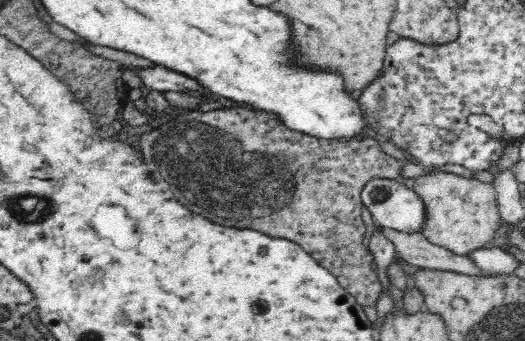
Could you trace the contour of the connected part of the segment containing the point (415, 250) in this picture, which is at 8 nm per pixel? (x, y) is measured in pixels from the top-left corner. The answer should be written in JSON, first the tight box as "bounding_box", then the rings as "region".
{"bounding_box":[381,228,485,276],"region":[[[381,228],[381,233],[396,247],[398,258],[404,263],[421,268],[457,272],[470,276],[485,276],[484,271],[468,254],[459,255],[443,246],[430,242],[422,233],[406,233]]]}

